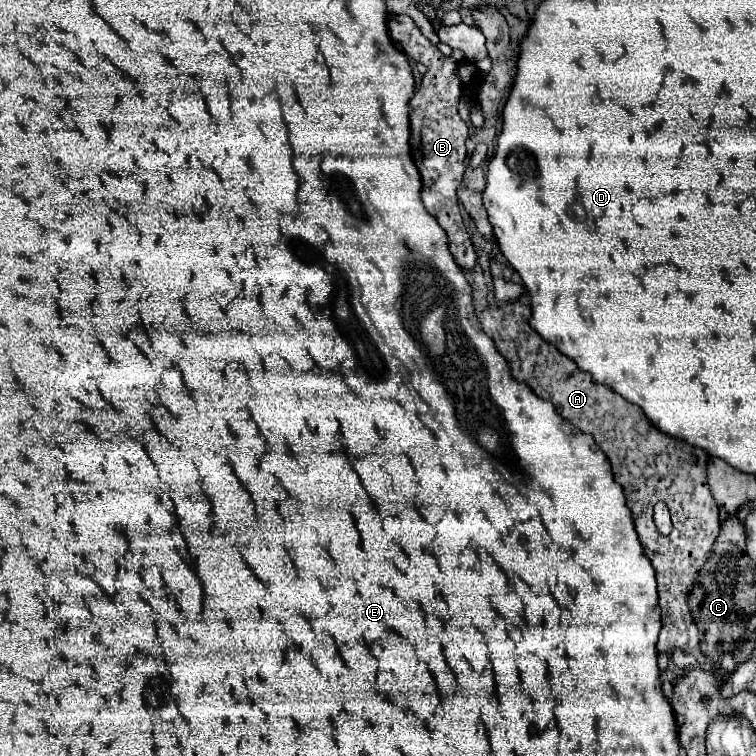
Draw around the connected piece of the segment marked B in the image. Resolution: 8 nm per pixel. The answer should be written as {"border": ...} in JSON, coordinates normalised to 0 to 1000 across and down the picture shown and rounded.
{"border":[[[515,21],[515,45],[522,61],[536,69],[541,77],[557,82],[565,87],[565,95],[560,101],[560,108],[549,127],[544,130],[544,201],[549,220],[554,222],[557,238],[560,238],[560,254],[557,265],[570,286],[581,294],[581,299],[591,307],[594,315],[594,331],[604,347],[607,354],[626,360],[631,349],[628,328],[620,317],[618,302],[610,288],[607,267],[604,267],[604,249],[615,230],[615,212],[618,212],[618,196],[615,185],[620,183],[620,164],[607,153],[607,130],[610,130],[610,106],[604,103],[604,82],[599,77],[591,77],[581,69],[578,61],[573,61],[554,40],[554,34],[541,21]]]}

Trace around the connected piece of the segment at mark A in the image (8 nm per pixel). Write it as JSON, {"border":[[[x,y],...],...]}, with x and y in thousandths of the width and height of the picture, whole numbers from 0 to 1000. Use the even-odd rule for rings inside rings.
{"border":[[[673,399],[663,407],[642,407],[634,415],[639,439],[655,452],[663,471],[673,479],[679,500],[700,508],[713,526],[731,532],[737,548],[753,556],[763,569],[784,574],[792,593],[803,601],[813,635],[827,648],[845,714],[869,757],[877,823],[869,860],[914,860],[925,852],[925,833],[911,807],[911,783],[917,780],[927,749],[938,741],[938,733],[943,733],[943,720],[954,701],[954,680],[933,638],[938,601],[872,571],[853,553],[845,537],[829,532],[803,511],[787,508],[782,497],[769,492],[755,474],[745,471],[731,455],[721,452],[700,431],[700,421],[702,407],[692,399]],[[869,664],[880,664],[888,675],[890,704],[885,709],[877,709],[869,701],[861,675],[840,677],[840,672],[864,672]]]}

